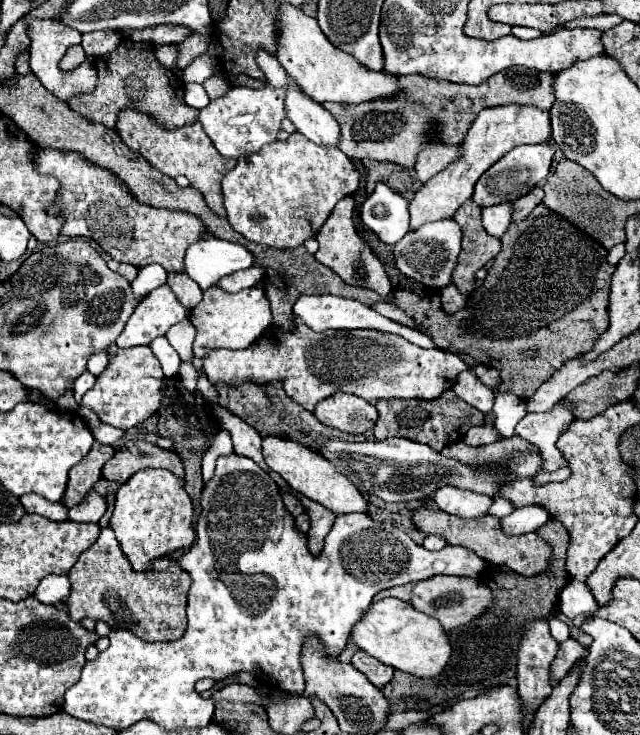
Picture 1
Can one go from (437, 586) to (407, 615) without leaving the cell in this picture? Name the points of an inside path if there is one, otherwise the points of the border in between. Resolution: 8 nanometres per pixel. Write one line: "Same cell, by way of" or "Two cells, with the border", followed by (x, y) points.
Two cells, with the border (410, 603), (415, 610), (438, 620), (438, 623), (441, 623), (441, 626), (446, 631)

